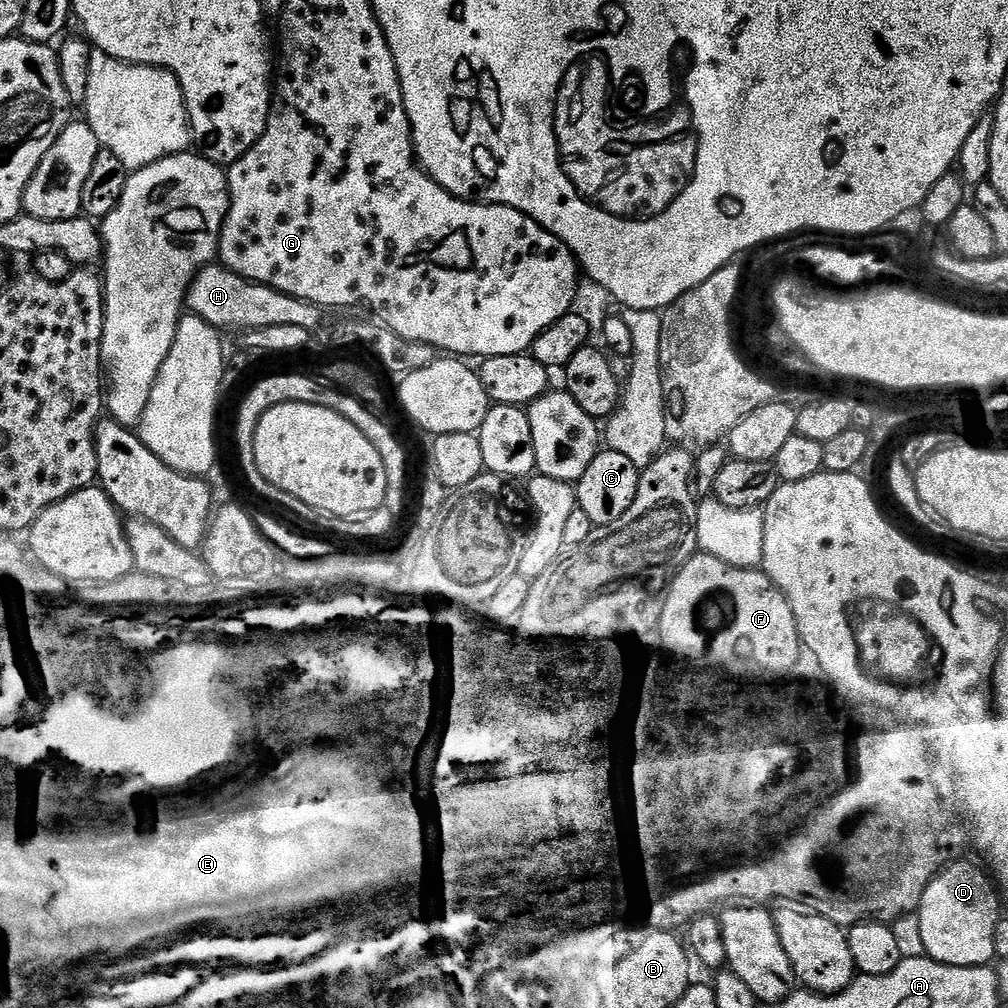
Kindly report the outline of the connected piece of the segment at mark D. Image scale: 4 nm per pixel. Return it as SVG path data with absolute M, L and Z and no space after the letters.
M955 861L934 877L916 913L927 955L933 960L945 961L951 957L948 946L954 946L954 964L963 968L985 967L996 955L994 936L1002 918L1001 899L991 877L977 863L966 861Z

